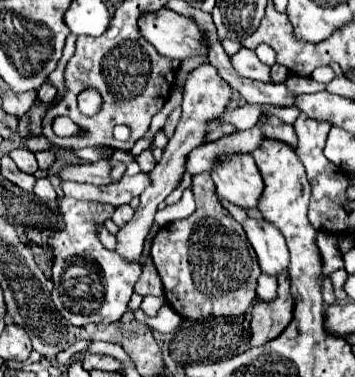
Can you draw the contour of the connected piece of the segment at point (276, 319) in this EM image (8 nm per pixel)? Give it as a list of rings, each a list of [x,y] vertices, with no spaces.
[[[284,271],[284,275],[280,275],[278,279],[276,299],[268,303],[258,301],[258,305],[254,305],[252,323],[250,323],[252,329],[250,345],[258,347],[276,339],[288,327],[292,315],[294,315],[294,299],[290,293],[290,275],[288,271]]]

